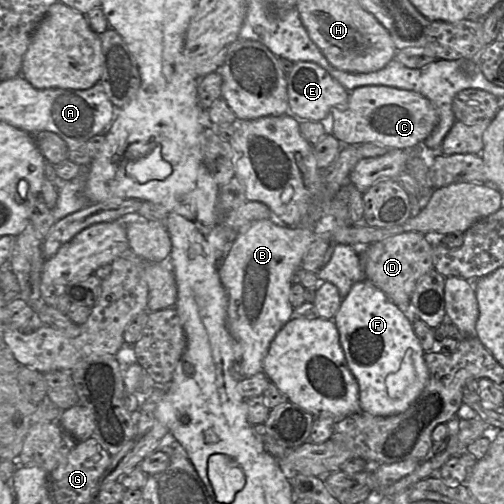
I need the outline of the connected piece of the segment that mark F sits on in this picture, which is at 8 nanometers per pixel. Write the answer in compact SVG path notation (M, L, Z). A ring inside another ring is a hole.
M363 279L356 282L347 296L342 298L333 321L339 332L346 364L358 383L360 412L386 417L407 410L419 397L429 378L429 370L424 360L425 351L409 319L382 290Z

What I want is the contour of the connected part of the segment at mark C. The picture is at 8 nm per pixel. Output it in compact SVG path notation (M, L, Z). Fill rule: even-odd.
M362 86L349 93L348 103L331 110L332 133L343 144L380 144L388 149L413 150L438 124L434 105L422 95L389 86Z

